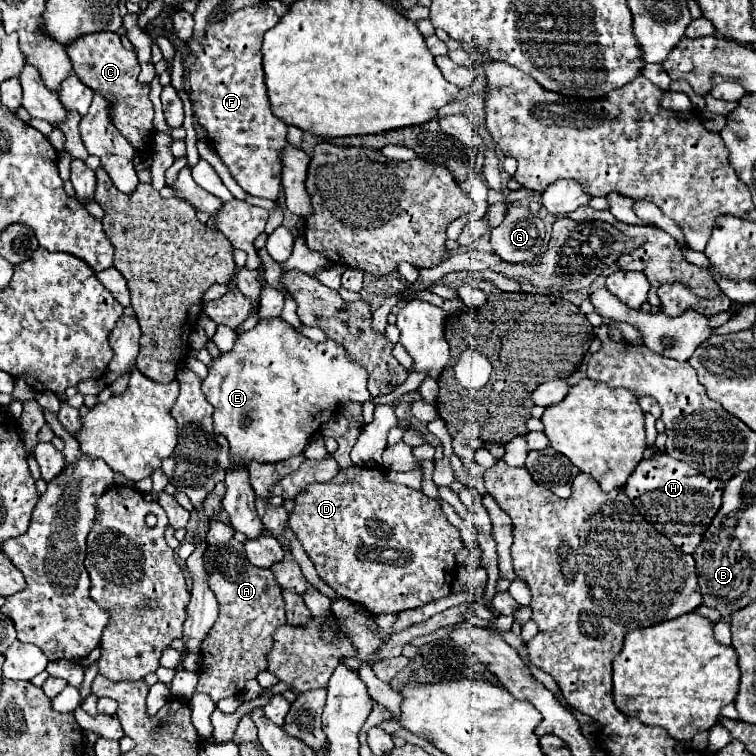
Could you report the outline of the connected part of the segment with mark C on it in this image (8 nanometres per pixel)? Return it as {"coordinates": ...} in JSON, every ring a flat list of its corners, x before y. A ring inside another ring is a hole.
{"coordinates":[[96,32,86,34,84,38,76,38,72,46,66,46,66,52,72,60,74,74,82,84,86,84,90,90,102,94,102,98,112,102,110,114,112,124,124,134,124,138,136,148,136,150,148,150,152,144,152,118,154,118,154,106,148,98,150,86,138,84,138,56,132,50,126,50,120,42,120,38,114,32]]}

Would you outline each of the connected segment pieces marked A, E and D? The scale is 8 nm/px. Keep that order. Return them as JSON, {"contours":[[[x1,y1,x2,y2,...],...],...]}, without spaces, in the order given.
{"contours":[[[230,540,220,546,206,548,206,572,208,586,218,600,218,620,208,630,200,648,200,672,196,692,208,694,214,702,236,696,244,690,244,684,268,668,266,654,272,648,272,634,286,622,284,600,280,584,274,574,264,568,256,568,244,554,244,544]],[[272,318,262,320,246,334,240,334,230,352,212,360,208,376,202,380,202,390,214,406,216,432,230,444,230,462,236,466,248,466,252,460,274,464,302,454,320,426,334,416,338,410,336,406,344,402,366,402,370,398,366,380,366,370,358,362,352,362,338,342,328,338,326,342,314,343,298,334,282,318]],[[352,466,352,468,344,470,344,472,340,472,338,476,334,476,332,482,326,482,326,484,310,484,302,494,298,494,298,498,294,502,294,510,288,516,288,526,298,536,302,548,306,550,306,554,310,556,310,560,314,562,316,572,320,574,320,578,328,586,332,586,338,596,348,598,350,602,356,602,356,604,364,606,372,616,378,616,378,614,398,614,398,612,412,610,412,608,418,608,418,606,424,606,428,602,434,602,438,598,448,596,450,594,450,586,452,586,452,582,456,578,456,558,454,558,454,554,464,546,460,530,454,528,446,520,446,516,444,516,438,500,428,498,422,490,414,490,414,488,408,488,408,486,386,482,382,468,360,468,360,466]]]}

